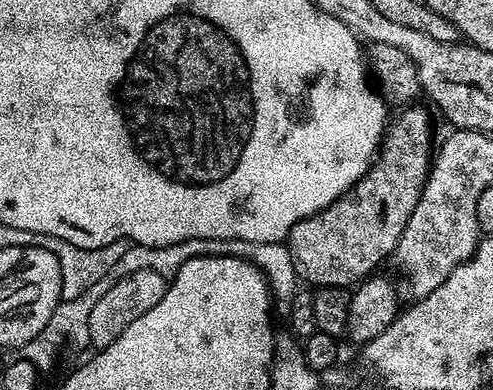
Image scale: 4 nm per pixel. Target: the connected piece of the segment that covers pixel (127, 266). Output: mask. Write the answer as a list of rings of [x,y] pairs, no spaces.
[[[191,239],[190,241],[180,241],[174,245],[138,245],[130,244],[119,255],[115,267],[111,267],[108,277],[99,279],[92,287],[87,287],[83,295],[78,295],[76,299],[60,300],[51,311],[51,319],[47,319],[47,327],[35,335],[19,351],[19,356],[35,363],[35,367],[42,371],[53,369],[57,365],[57,360],[61,357],[64,349],[81,349],[89,345],[89,316],[91,307],[99,299],[99,295],[104,295],[113,286],[114,279],[131,275],[131,271],[159,271],[159,275],[165,278],[172,278],[173,274],[196,257],[242,257],[244,261],[252,261],[262,273],[265,274],[272,296],[281,300],[281,303],[288,303],[299,288],[299,278],[295,271],[295,264],[291,261],[291,252],[285,243],[276,241],[275,243],[251,243],[250,241],[204,241],[203,239]]]

